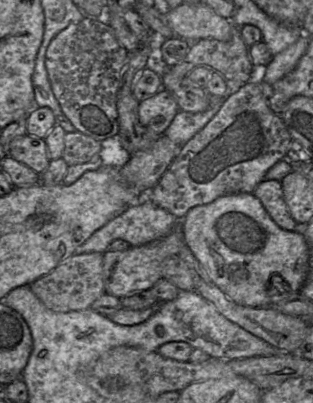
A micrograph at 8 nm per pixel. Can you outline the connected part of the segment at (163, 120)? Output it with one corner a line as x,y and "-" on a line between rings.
162,89
139,103
139,121
149,131
161,136
164,135
163,133
179,110
173,95
169,91

